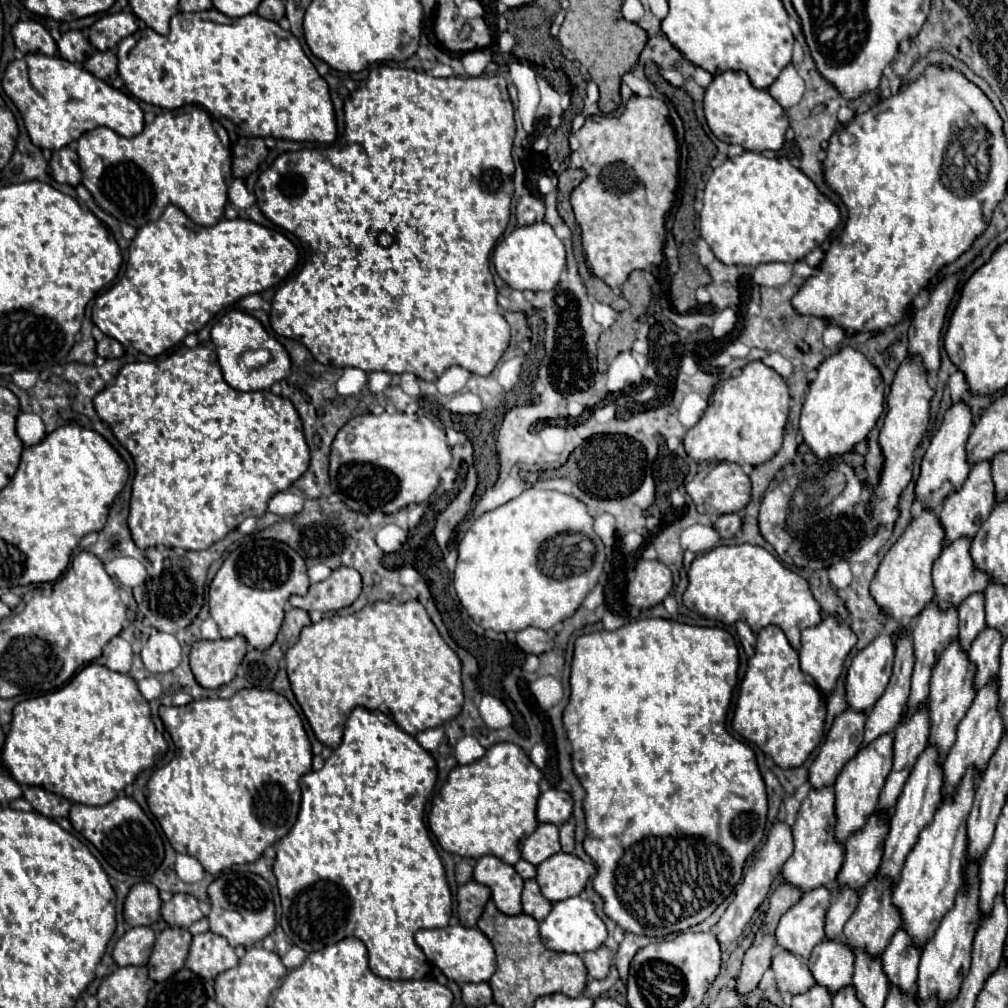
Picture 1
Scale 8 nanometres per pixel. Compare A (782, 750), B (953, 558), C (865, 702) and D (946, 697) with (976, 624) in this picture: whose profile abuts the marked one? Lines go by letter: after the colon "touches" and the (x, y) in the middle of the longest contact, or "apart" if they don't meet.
A: apart
B: touches (969, 595)
C: apart
D: touches (960, 647)

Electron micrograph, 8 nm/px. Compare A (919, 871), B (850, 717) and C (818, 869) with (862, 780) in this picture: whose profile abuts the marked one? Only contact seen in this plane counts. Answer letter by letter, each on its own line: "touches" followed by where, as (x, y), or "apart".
A: apart
B: touches (844, 765)
C: touches (835, 818)

